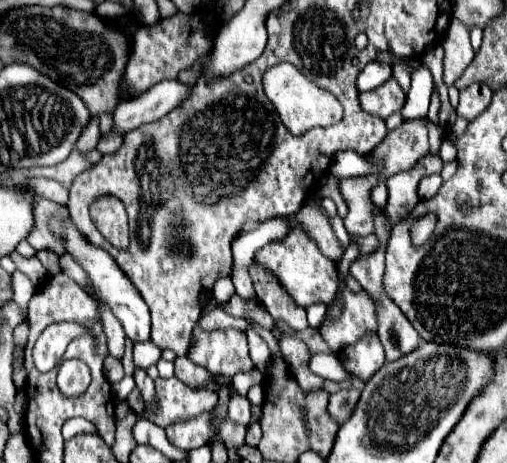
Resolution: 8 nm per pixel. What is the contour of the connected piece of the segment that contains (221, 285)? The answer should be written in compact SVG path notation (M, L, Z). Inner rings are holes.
M220 277L220 279L216 279L214 285L212 285L212 293L214 293L218 305L222 305L222 301L226 301L228 293L232 293L232 291L234 291L234 285L232 285L230 277Z

